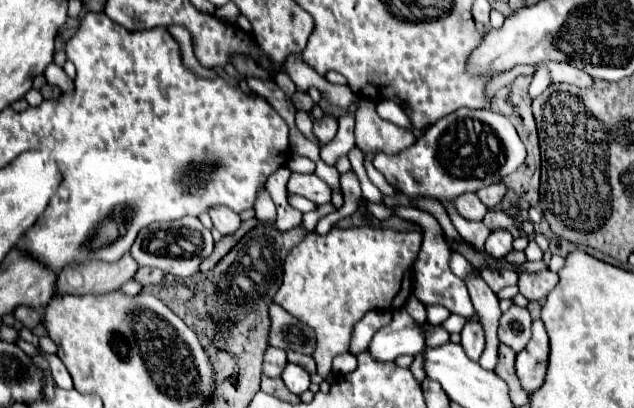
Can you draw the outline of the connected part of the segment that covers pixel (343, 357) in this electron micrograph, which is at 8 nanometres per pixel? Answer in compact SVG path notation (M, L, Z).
M350 352L336 356L334 362L332 362L332 372L334 374L348 374L354 368L356 368L356 356L352 356Z

